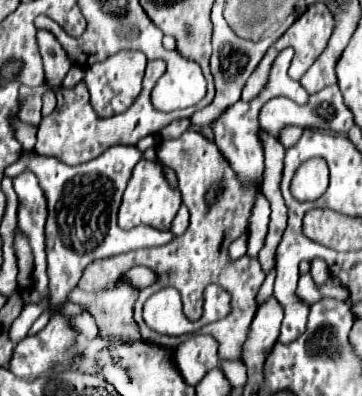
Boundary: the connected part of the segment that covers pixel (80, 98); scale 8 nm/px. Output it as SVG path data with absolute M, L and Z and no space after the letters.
M162 59L149 60L145 68L142 90L136 104L132 104L132 108L128 108L126 112L110 116L106 120L100 120L96 116L96 112L90 104L90 94L86 90L84 80L80 80L72 88L60 86L60 90L56 90L58 108L38 128L36 152L46 154L46 156L56 156L64 164L82 164L82 162L94 160L98 154L102 154L106 148L110 148L114 144L136 144L140 138L144 138L148 134L160 134L160 130L166 124L170 124L172 120L182 118L182 116L192 116L192 110L178 110L178 112L168 112L168 114L154 110L154 106L150 102L150 90L144 90L144 88L154 88L165 71L165 61Z

